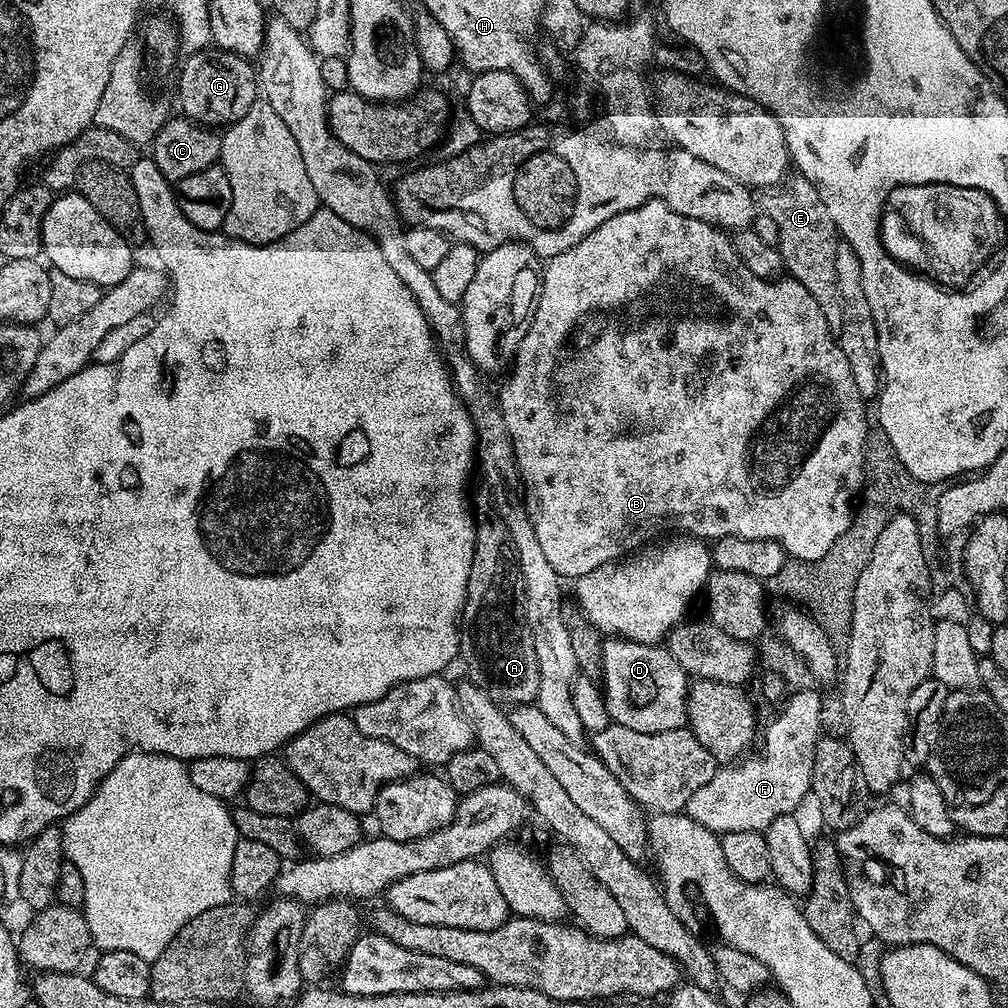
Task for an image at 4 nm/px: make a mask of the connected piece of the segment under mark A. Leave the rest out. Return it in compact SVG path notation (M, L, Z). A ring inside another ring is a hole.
M490 514L475 521L476 525L476 541L474 542L474 558L470 562L470 578L468 585L464 591L465 598L462 605L462 615L459 617L458 623L460 626L460 656L464 664L468 667L466 672L467 679L488 693L493 700L504 706L515 706L518 704L531 704L535 701L538 694L538 654L534 654L534 638L532 631L528 629L526 622L526 614L524 613L524 586L520 583L520 563L516 560L516 551L512 545L512 535L510 530L506 528L506 522L497 514Z

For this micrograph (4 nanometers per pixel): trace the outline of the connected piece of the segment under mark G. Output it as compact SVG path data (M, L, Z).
M219 50L193 52L187 59L185 64L183 61L179 65L180 85L176 88L180 95L180 108L184 111L181 113L187 119L220 130L229 124L237 124L246 110L257 103L258 72L251 59Z

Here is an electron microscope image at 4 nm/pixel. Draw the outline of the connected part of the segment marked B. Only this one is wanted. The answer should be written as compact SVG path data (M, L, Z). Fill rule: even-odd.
M648 200L637 208L626 210L622 214L614 214L614 218L602 222L602 226L586 234L586 238L579 240L571 250L551 257L543 269L538 299L523 329L520 344L517 345L511 357L512 373L500 388L498 407L500 417L504 419L504 429L512 440L516 465L520 471L520 482L524 485L524 501L530 514L530 522L534 522L534 534L538 534L538 543L542 545L550 566L554 566L554 570L562 578L568 578L568 576L579 578L598 566L611 564L637 551L641 546L647 545L653 539L651 536L655 532L662 531L663 528L677 528L675 530L677 533L703 538L708 542L728 535L775 540L781 544L793 561L803 562L822 558L822 554L826 554L826 550L830 550L830 546L834 546L834 542L838 542L838 538L842 538L842 534L846 534L846 530L851 526L854 505L857 503L858 493L866 479L863 448L866 446L868 426L867 416L864 413L866 401L860 397L854 386L854 378L850 374L850 362L846 362L846 354L842 354L839 339L828 328L826 318L822 314L822 306L814 302L814 294L810 294L806 286L791 278L764 279L752 276L744 266L741 266L733 241L723 231L709 230L709 228L706 222L678 214L662 200Z

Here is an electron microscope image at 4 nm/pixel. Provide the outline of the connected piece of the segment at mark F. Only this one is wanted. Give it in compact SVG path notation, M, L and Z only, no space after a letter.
M804 688L789 698L788 705L777 714L776 721L765 732L763 729L764 749L761 750L760 756L754 757L753 760L744 758L717 770L714 778L710 778L710 782L706 782L706 786L702 786L702 790L694 790L686 814L717 834L734 830L763 832L770 826L770 822L774 822L774 818L795 813L797 811L795 808L804 799L809 799L814 774L814 754L821 735L820 696L812 688Z

